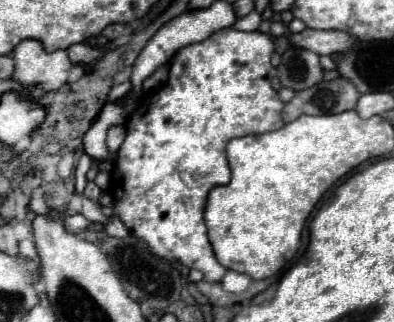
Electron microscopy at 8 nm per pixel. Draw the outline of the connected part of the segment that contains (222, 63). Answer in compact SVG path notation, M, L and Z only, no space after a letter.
M224 28L214 32L210 38L198 42L198 44L190 44L180 48L172 62L170 62L170 72L168 72L168 82L164 88L160 88L158 92L150 94L128 118L126 124L126 138L122 142L122 146L116 152L116 160L114 160L114 168L110 172L110 188L108 194L114 200L114 214L118 212L118 218L124 222L124 226L128 228L128 232L132 232L136 238L144 240L150 250L156 256L162 256L166 260L176 260L188 268L196 268L204 274L204 280L208 282L220 282L220 278L226 274L226 268L222 268L214 256L214 250L210 248L210 240L206 236L206 224L204 224L204 216L202 216L202 208L206 206L206 196L210 192L210 188L214 188L214 184L226 184L226 180L230 180L230 168L226 168L226 144L232 138L238 136L248 136L248 134L262 134L262 132L272 132L274 128L282 128L282 108L284 102L278 98L278 92L272 88L272 78L276 76L276 68L270 64L270 56L274 52L274 42L270 40L268 34L262 32L242 32L236 28Z

